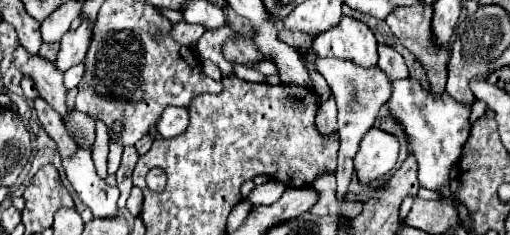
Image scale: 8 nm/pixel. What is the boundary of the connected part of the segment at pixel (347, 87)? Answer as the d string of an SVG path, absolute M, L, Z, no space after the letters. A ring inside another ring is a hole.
M312 58L314 70L318 74L324 76L324 80L328 82L336 106L338 106L338 136L340 136L340 150L338 150L338 168L336 168L336 180L338 180L338 194L336 198L342 202L344 192L348 190L348 184L352 180L354 174L354 156L356 150L360 146L362 136L370 130L370 126L376 120L378 110L386 104L386 100L390 98L390 90L392 90L392 82L386 78L386 74L382 74L382 70L358 70L358 66L354 66L354 62L346 62L346 60L338 60L338 58Z

